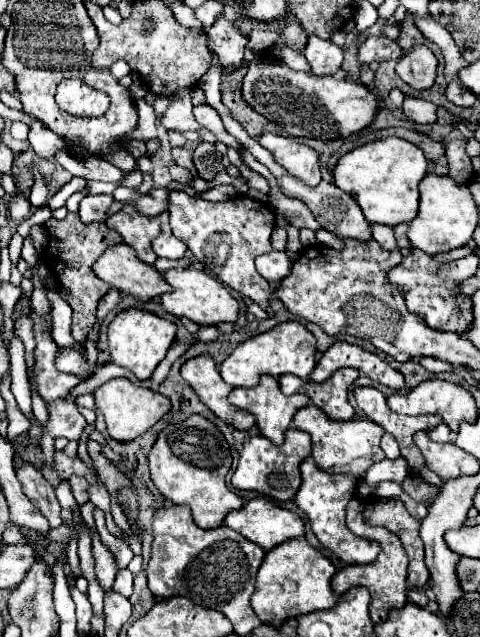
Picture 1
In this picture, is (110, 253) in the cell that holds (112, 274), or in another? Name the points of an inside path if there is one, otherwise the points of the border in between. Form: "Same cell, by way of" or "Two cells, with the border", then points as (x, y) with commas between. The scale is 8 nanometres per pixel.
Same cell, by way of (107, 264)

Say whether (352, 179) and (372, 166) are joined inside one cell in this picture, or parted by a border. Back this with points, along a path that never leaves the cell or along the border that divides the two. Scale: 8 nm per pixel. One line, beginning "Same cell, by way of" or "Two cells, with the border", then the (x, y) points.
Same cell, by way of (363, 173)

